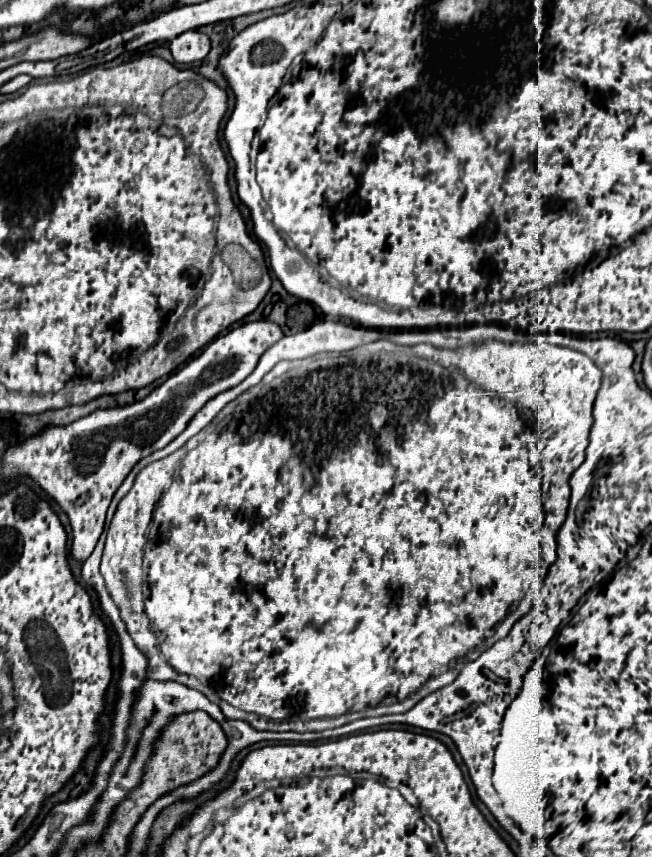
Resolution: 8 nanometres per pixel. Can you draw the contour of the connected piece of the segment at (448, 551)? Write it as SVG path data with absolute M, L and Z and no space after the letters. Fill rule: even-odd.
M484 340L484 342L468 344L456 350L420 344L420 346L408 346L408 348L394 346L390 352L408 352L416 356L386 354L386 352L370 354L362 348L354 348L354 350L348 350L346 354L344 352L320 354L316 358L310 358L308 362L300 362L298 366L288 368L282 376L272 376L270 372L260 384L244 392L244 396L240 396L234 404L230 402L224 408L224 412L216 416L214 424L208 424L208 428L200 432L202 438L196 444L190 440L186 444L188 448L186 456L182 446L174 454L158 462L152 462L136 476L132 490L120 500L118 510L110 522L100 572L106 580L112 600L116 602L116 606L120 608L120 614L124 616L124 622L128 626L132 640L150 660L148 672L152 680L166 682L172 678L172 682L180 682L190 688L196 688L196 680L200 680L202 684L208 684L222 698L222 700L214 698L214 702L222 708L226 718L244 720L256 730L278 728L274 726L274 722L268 722L264 718L314 720L314 718L326 718L326 716L340 716L340 718L328 718L328 728L336 728L366 716L408 712L414 704L418 704L418 700L426 698L428 694L432 694L434 690L442 686L448 686L460 672L460 668L452 668L456 660L464 658L466 652L474 650L482 640L490 638L502 620L504 620L505 638L513 624L531 610L533 593L540 593L548 570L557 559L556 534L566 518L566 508L570 498L568 478L584 462L584 452L586 452L590 428L594 422L592 406L602 384L600 368L582 352L544 344L544 342L506 344L498 340ZM514 404L528 406L533 413L536 430L532 430L530 426L522 422ZM170 664L176 666L180 674L194 676L196 680L186 676L174 678L174 674L178 676L178 672Z

